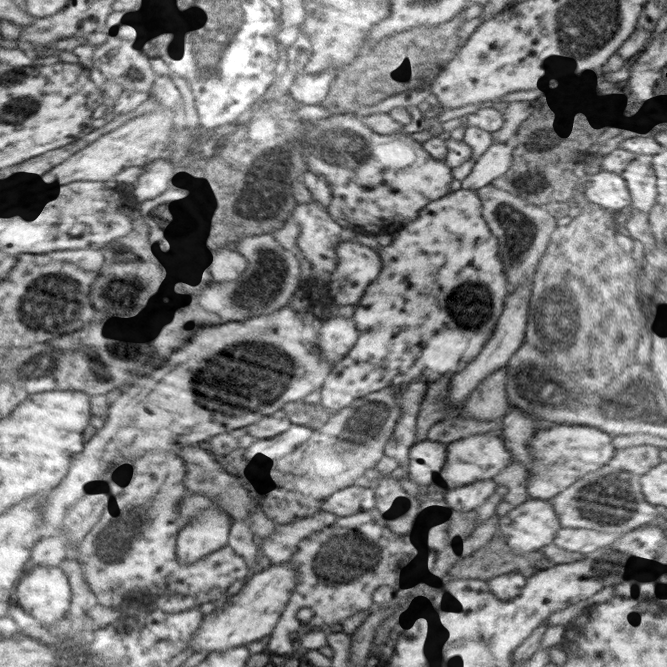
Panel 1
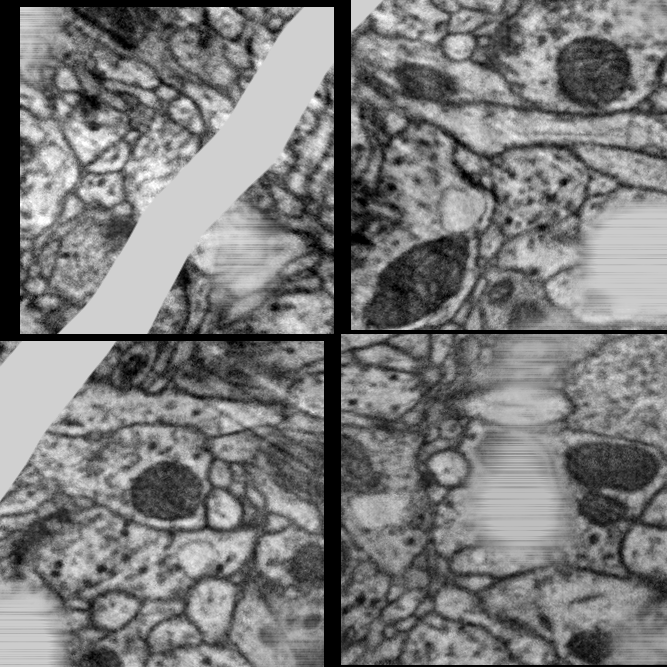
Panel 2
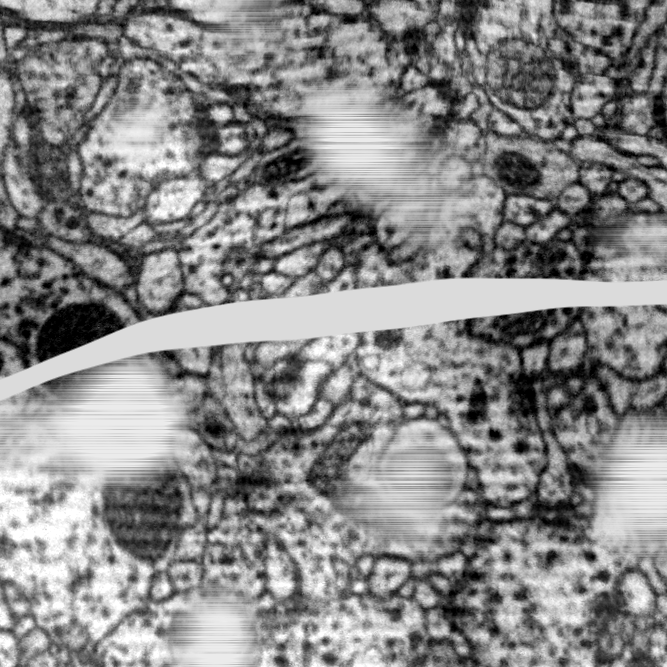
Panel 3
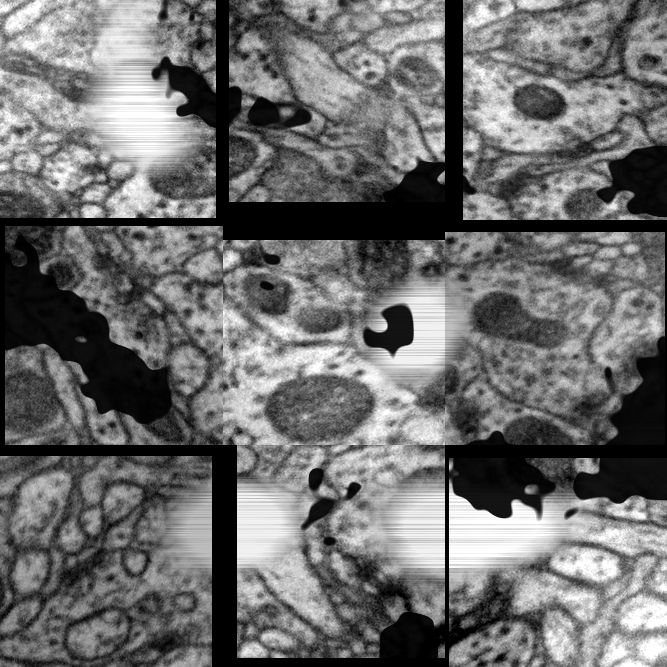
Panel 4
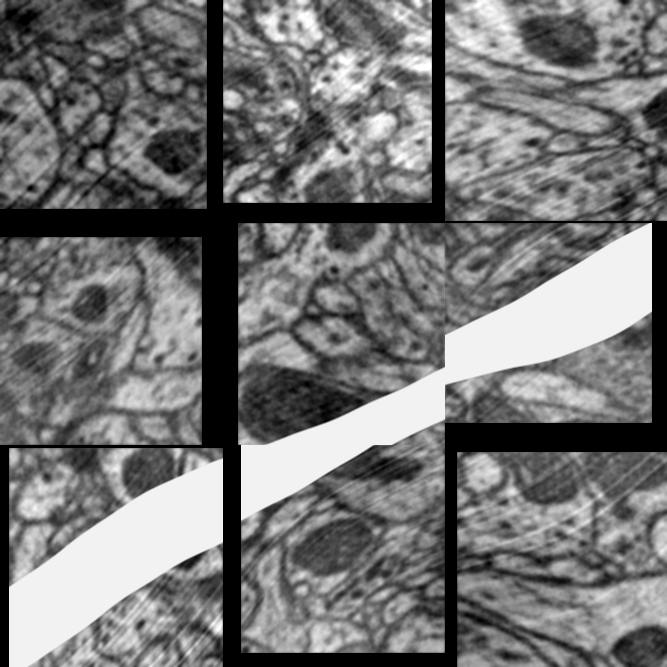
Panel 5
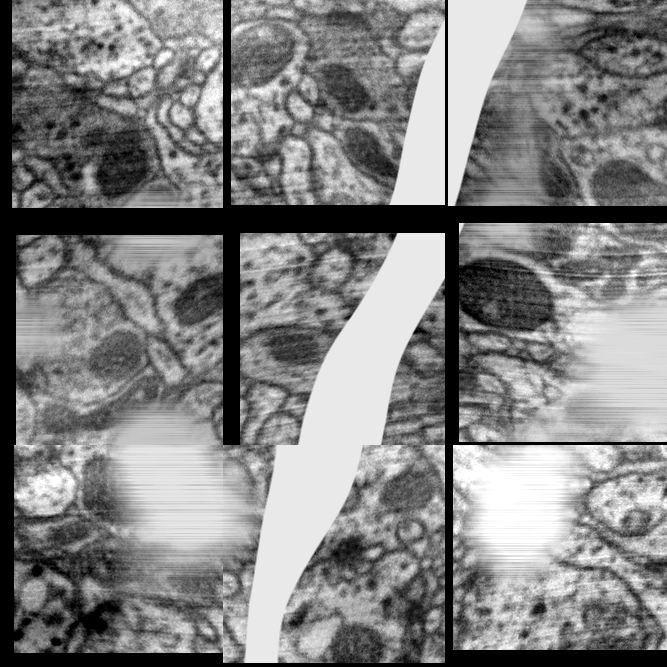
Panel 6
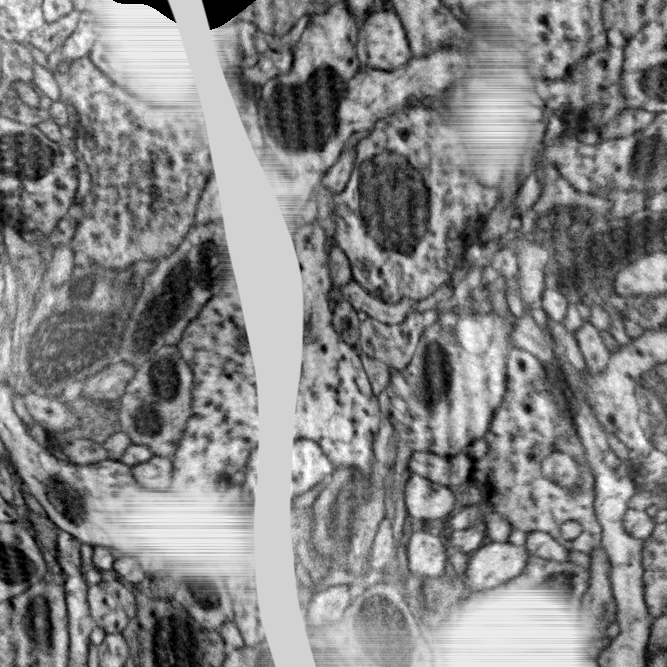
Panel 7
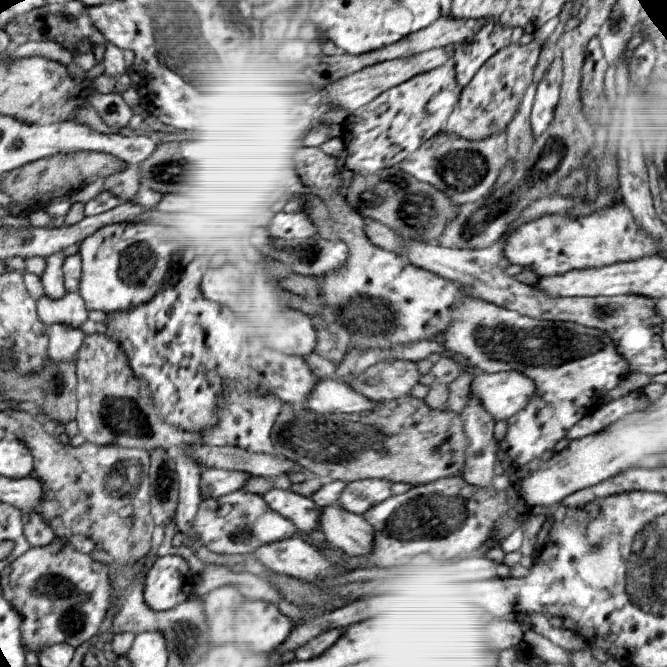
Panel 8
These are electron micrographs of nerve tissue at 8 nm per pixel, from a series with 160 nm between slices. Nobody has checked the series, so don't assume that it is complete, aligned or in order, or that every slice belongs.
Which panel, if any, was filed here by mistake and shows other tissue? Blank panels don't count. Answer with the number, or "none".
3

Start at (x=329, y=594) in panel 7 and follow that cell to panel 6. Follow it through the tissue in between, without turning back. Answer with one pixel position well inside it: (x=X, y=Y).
(x=164, y=360)

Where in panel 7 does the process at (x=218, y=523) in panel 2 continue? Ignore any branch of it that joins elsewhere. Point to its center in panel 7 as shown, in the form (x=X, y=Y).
(x=426, y=500)

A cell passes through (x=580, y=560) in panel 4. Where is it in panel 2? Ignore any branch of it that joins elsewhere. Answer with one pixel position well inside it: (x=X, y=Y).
(x=650, y=551)

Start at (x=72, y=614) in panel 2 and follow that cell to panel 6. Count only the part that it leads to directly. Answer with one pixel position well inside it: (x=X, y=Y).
(x=599, y=643)

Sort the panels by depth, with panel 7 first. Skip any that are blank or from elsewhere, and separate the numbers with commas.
7, 4, 6, 1, 8, 5, 2

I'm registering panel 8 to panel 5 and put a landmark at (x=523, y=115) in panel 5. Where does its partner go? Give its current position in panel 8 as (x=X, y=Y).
(x=420, y=75)

